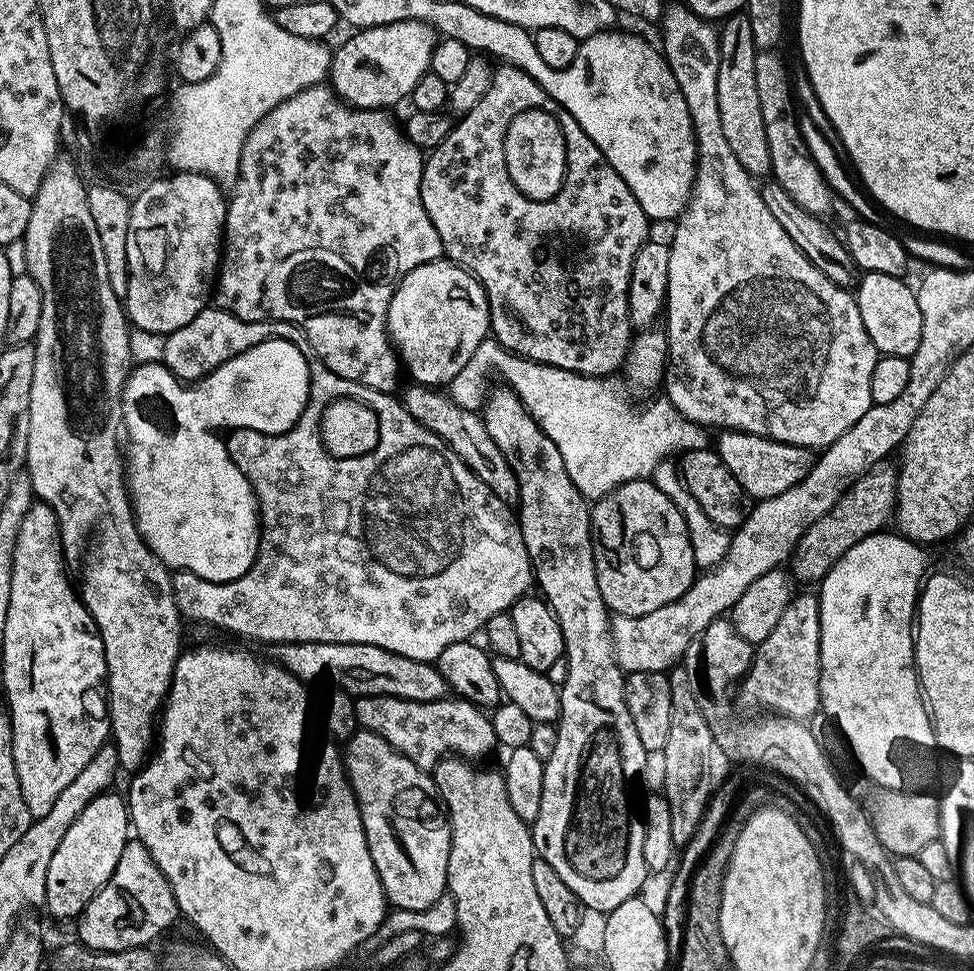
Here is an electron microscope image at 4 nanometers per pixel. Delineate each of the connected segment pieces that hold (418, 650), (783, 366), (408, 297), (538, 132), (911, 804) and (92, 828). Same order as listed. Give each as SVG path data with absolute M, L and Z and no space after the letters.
M206 306L196 315L194 322L186 322L178 330L167 333L165 342L164 365L171 370L174 375L185 382L195 382L201 380L203 376L208 376L218 366L246 350L250 346L258 346L258 342L263 340L288 340L294 346L303 350L304 355L308 357L308 370L312 374L312 390L308 398L308 409L304 414L318 414L322 406L338 396L338 394L352 394L358 398L368 400L374 404L384 420L382 426L386 432L380 430L376 442L360 452L360 454L336 454L314 430L312 422L316 418L305 418L301 416L300 420L290 430L281 431L279 434L273 434L268 430L258 428L237 428L227 437L228 453L230 458L246 474L246 478L252 476L249 480L253 490L260 490L256 493L256 502L260 506L260 523L262 525L262 535L260 538L260 552L256 555L254 566L243 576L234 582L219 584L218 582L206 582L198 578L198 574L193 572L177 571L172 578L172 593L176 599L176 604L180 607L181 617L192 620L206 620L208 623L218 624L230 632L237 632L240 636L249 636L252 640L265 640L269 646L278 644L365 644L366 646L382 646L382 650L390 650L394 654L402 654L406 658L415 660L426 660L435 662L440 657L442 650L446 646L454 646L454 642L463 640L472 640L473 637L483 629L494 614L502 614L509 611L512 605L520 599L521 596L529 595L530 589L534 584L532 574L532 559L526 554L526 546L522 542L520 526L515 515L508 516L510 508L504 504L501 498L490 490L490 486L483 484L478 477L473 474L454 454L448 449L448 444L438 434L426 430L426 426L419 424L414 417L404 409L403 403L391 392L379 392L370 390L370 386L362 386L358 382L350 382L350 378L342 378L334 374L324 363L320 361L320 356L314 350L312 343L306 338L306 334L299 326L287 324L285 320L240 320L234 314L225 312L219 306Z
M669 3L664 9L664 44L662 55L668 61L670 70L678 82L678 90L682 90L682 98L686 98L686 108L690 110L692 125L696 134L696 183L692 186L692 196L688 199L688 207L678 218L675 225L676 233L670 239L670 278L668 279L668 298L666 301L666 320L668 316L668 363L666 365L666 398L673 406L692 420L703 426L713 424L716 430L749 432L755 436L765 436L778 442L786 442L794 446L802 446L813 450L830 447L866 410L872 408L870 394L871 378L878 353L874 342L870 342L870 334L866 334L866 326L862 326L862 314L858 314L856 297L847 288L840 288L818 270L810 262L810 258L802 254L782 230L777 219L770 214L769 207L762 200L757 181L744 169L742 162L734 158L734 150L730 150L730 142L726 142L726 134L722 130L722 114L718 111L718 62L720 61L720 38L717 29L707 20L688 9L687 3Z
M447 258L423 264L410 270L410 274L403 276L392 289L388 307L388 339L392 341L407 375L409 372L417 385L451 385L454 374L458 374L458 370L470 362L474 350L478 350L478 346L489 336L488 299L484 288L461 264L453 264Z
M532 108L518 114L518 117L510 122L504 149L507 173L524 197L532 201L546 201L552 200L560 192L564 184L565 170L568 168L568 151L564 131L553 113L542 108Z
M871 785L862 795L864 807L878 842L889 857L916 856L926 842L940 839L940 801L928 790L903 792Z
M116 790L103 792L78 818L74 818L74 826L66 830L58 850L54 850L54 858L50 858L50 870L46 870L46 898L43 907L56 920L68 920L79 917L80 913L106 886L110 874L118 866L118 857L122 854L122 846L130 839L130 817L128 802Z

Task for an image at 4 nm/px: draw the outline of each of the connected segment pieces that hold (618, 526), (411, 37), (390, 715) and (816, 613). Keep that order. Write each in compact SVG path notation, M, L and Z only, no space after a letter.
M651 479L628 481L597 499L592 531L598 590L615 615L650 614L650 610L680 600L696 581L698 569L684 515Z
M404 20L374 25L352 34L340 49L333 51L330 69L331 87L344 103L353 108L388 110L399 100L407 101L414 86L418 86L418 78L431 69L437 31L422 21Z
M361 696L356 700L356 722L363 731L377 732L382 738L386 738L386 742L390 742L390 746L394 746L394 750L398 750L403 756L410 758L410 762L414 762L418 767L425 770L435 769L436 763L449 754L461 757L469 762L483 761L480 759L483 756L490 755L492 747L497 747L498 744L491 719L481 709L459 698L445 698L443 700L435 700L434 702L414 702L413 700L403 700L402 698L394 698L393 696Z
M793 595L791 602L786 606L782 619L778 626L755 649L752 657L752 667L748 669L748 675L744 677L738 688L738 696L741 696L752 708L764 708L765 713L778 716L789 716L795 720L811 721L815 712L821 711L820 703L820 597Z

